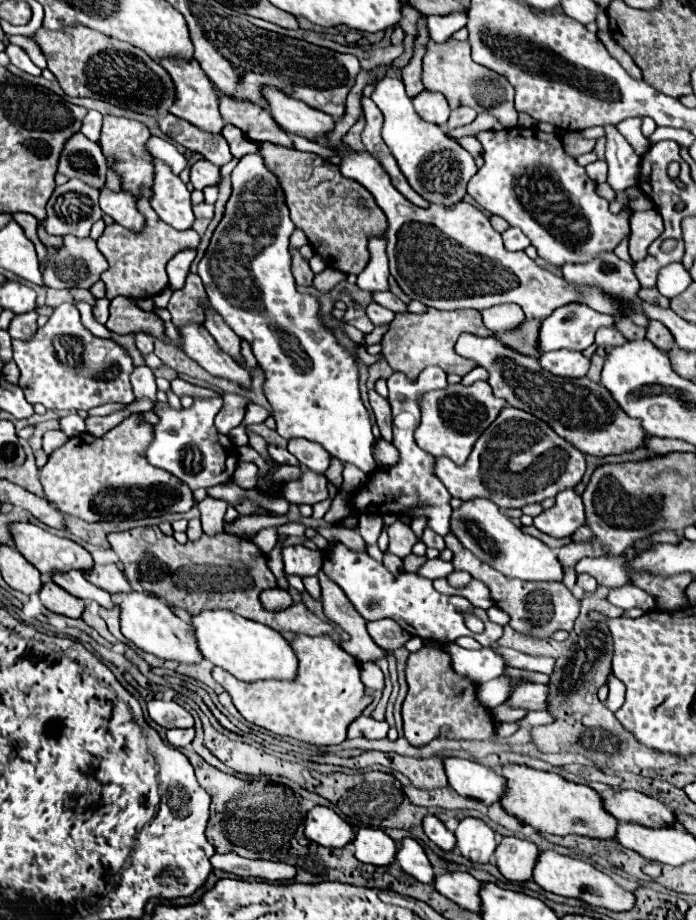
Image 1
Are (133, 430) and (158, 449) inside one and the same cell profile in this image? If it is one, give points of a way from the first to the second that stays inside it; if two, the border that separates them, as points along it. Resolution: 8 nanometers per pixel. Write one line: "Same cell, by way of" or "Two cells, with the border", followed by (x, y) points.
Two cells, with the border (152, 425), (153, 439), (145, 450), (147, 462), (157, 468), (166, 470), (169, 474), (173, 474), (192, 491)

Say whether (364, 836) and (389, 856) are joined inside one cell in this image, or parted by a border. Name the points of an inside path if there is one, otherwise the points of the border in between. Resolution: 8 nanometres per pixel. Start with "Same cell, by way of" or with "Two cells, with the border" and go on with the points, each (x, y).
Same cell, by way of (371, 847), (374, 857)

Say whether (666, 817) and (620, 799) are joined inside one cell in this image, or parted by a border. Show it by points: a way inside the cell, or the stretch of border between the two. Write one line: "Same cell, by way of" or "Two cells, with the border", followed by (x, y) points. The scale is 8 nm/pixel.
Same cell, by way of (665, 816)

